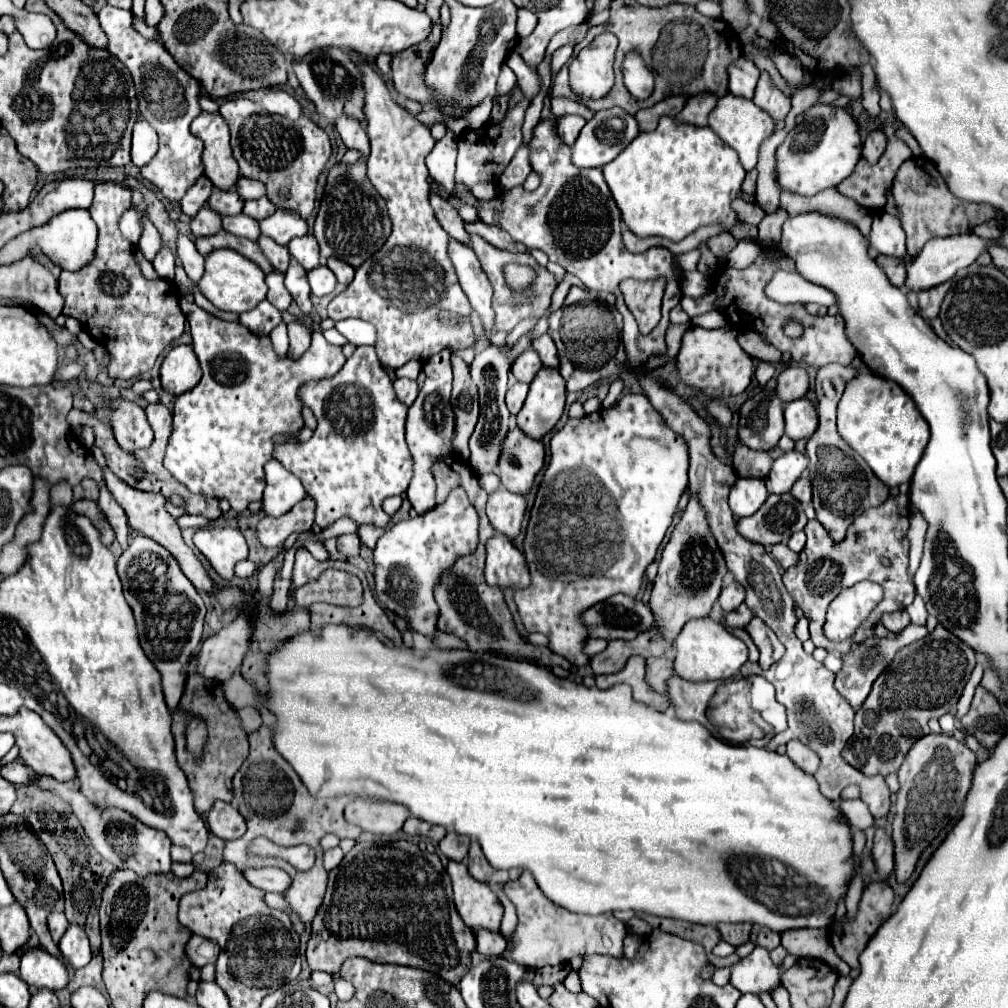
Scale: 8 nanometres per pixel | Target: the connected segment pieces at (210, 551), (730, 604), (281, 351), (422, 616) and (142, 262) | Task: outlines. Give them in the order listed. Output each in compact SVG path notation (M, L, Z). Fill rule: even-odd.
M201 528L195 532L193 542L209 560L211 568L227 582L233 580L235 564L247 558L247 542L233 528Z
M731 582L729 586L725 586L721 590L721 596L719 596L719 606L725 610L725 612L731 612L735 610L745 598L745 590L741 588L741 584L737 582Z
M285 324L277 326L277 328L269 334L269 338L271 338L273 350L277 352L277 356L285 358L285 356L287 356L287 346L285 346Z
M457 486L447 500L423 516L393 524L377 540L373 550L375 562L375 598L393 614L403 618L415 632L433 638L437 632L439 608L433 598L441 574L451 568L457 558L471 554L479 542L479 516L469 502L467 492Z
M135 248L135 254L133 254L133 256L135 256L135 260L137 260L137 264L139 264L139 268L141 268L141 272L143 272L145 278L149 278L149 280L151 280L151 278L157 278L157 272L155 272L153 264L141 254L139 248Z

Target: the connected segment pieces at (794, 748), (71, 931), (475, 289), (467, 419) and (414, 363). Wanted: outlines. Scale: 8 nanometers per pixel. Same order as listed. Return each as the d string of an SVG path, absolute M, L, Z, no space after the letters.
M789 740L787 742L787 756L801 766L807 774L815 774L815 770L819 768L819 756L805 744L801 744L799 740Z
M71 924L67 928L67 932L63 934L61 942L61 952L63 956L67 958L67 962L77 970L77 968L83 968L85 964L89 964L91 960L91 948L89 948L89 940L87 940L87 934L81 926L77 924Z
M451 240L449 258L453 260L453 266L457 268L459 284L463 288L463 292L467 294L467 298L471 302L471 308L479 316L479 322L481 322L485 334L491 336L493 326L495 326L495 312L491 308L493 286L491 286L489 278L485 276L473 248Z
M453 354L451 364L453 364L451 404L453 404L453 412L457 416L457 432L455 432L453 446L463 458L469 458L469 438L473 434L473 428L475 428L477 416L479 416L477 386L473 384L469 366L465 364L465 360L461 356Z
M409 360L405 366L401 366L401 368L397 368L395 370L395 374L401 378L411 378L411 380L415 380L417 376L419 376L419 372L421 372L421 362L419 360Z

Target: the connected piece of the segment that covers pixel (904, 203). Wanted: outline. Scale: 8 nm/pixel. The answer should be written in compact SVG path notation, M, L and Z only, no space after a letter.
M911 158L903 162L897 170L897 178L891 192L901 210L901 224L907 234L907 254L911 258L915 258L925 246L925 242L929 242L931 238L967 234L977 224L983 224L995 216L995 210L989 204L957 202L957 198L949 192L937 168L927 158Z

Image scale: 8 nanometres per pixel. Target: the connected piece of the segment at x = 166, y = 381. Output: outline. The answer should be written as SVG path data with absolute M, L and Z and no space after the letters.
M191 346L173 348L161 364L161 386L173 396L189 392L201 380L201 368Z

